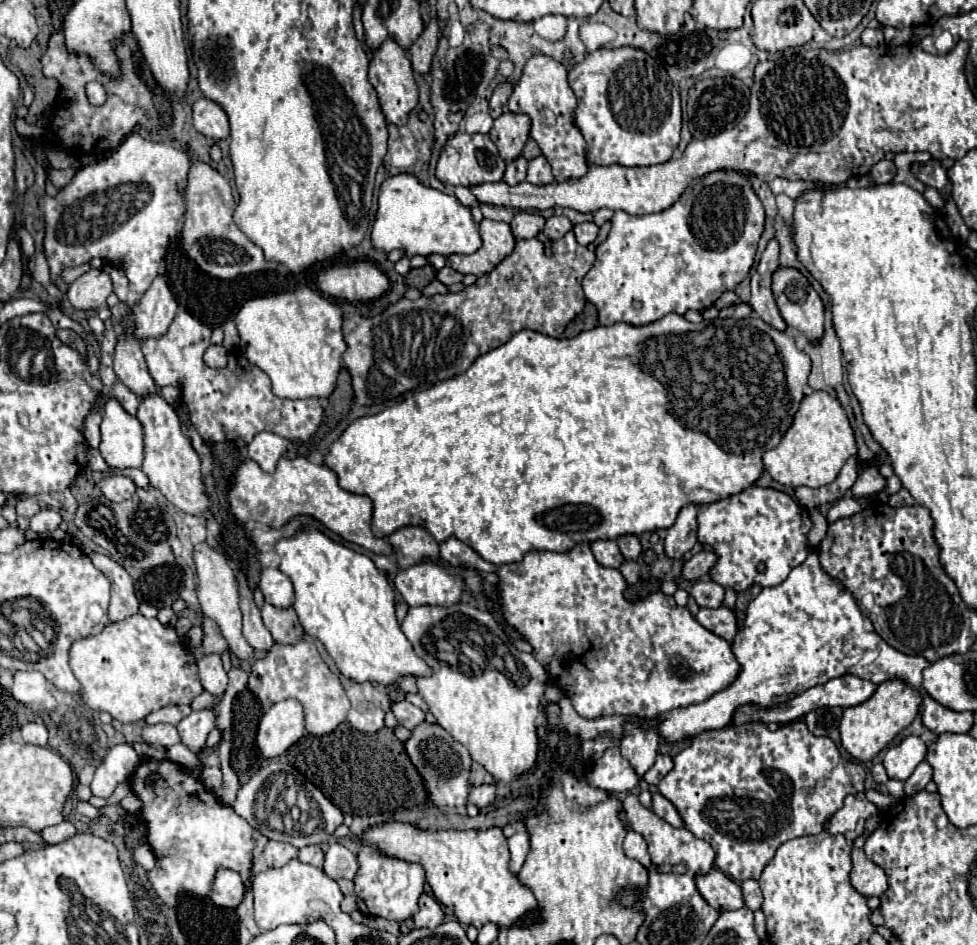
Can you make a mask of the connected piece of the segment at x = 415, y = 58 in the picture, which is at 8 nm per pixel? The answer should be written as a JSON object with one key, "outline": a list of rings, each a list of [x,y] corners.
{"outline":[[[432,19],[426,25],[426,29],[422,31],[422,35],[408,49],[412,67],[418,73],[426,73],[430,69],[430,61],[432,61],[432,55],[436,51],[436,45],[438,45],[438,23],[436,23],[436,19]]]}

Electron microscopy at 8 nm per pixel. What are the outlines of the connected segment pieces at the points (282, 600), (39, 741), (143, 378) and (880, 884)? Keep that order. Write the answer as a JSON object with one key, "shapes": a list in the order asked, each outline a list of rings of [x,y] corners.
{"shapes":[[[[264,569],[260,579],[260,591],[266,599],[266,603],[284,609],[294,603],[294,587],[288,575],[284,575],[280,569]]],[[[26,723],[26,725],[22,725],[22,739],[26,743],[46,747],[48,745],[48,729],[42,723]]],[[[130,305],[120,319],[118,343],[114,349],[114,371],[126,387],[130,387],[138,397],[144,393],[156,393],[156,385],[148,373],[144,355],[140,351],[140,339],[134,337],[134,325],[128,321],[134,313],[134,305]]],[[[872,815],[866,821],[864,833],[854,841],[852,845],[852,885],[858,893],[866,897],[882,897],[888,889],[888,877],[882,867],[878,867],[874,861],[870,861],[864,853],[864,841],[868,835],[878,827],[878,815]]]]}

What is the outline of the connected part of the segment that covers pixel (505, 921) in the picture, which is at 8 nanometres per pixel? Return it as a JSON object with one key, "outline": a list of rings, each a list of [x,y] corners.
{"outline":[[[391,814],[385,818],[382,823],[370,825],[362,835],[354,835],[352,841],[372,845],[386,857],[422,865],[434,897],[442,905],[450,907],[462,925],[474,925],[480,929],[484,923],[492,921],[498,927],[508,927],[536,907],[536,899],[530,889],[522,887],[516,875],[510,875],[510,853],[502,829],[428,831],[414,823],[393,821]]]}

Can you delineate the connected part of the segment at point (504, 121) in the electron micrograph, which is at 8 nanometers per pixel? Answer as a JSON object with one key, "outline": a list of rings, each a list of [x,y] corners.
{"outline":[[[502,113],[494,119],[494,127],[490,129],[490,139],[498,147],[498,153],[504,161],[520,157],[528,135],[530,117],[522,113]]]}

